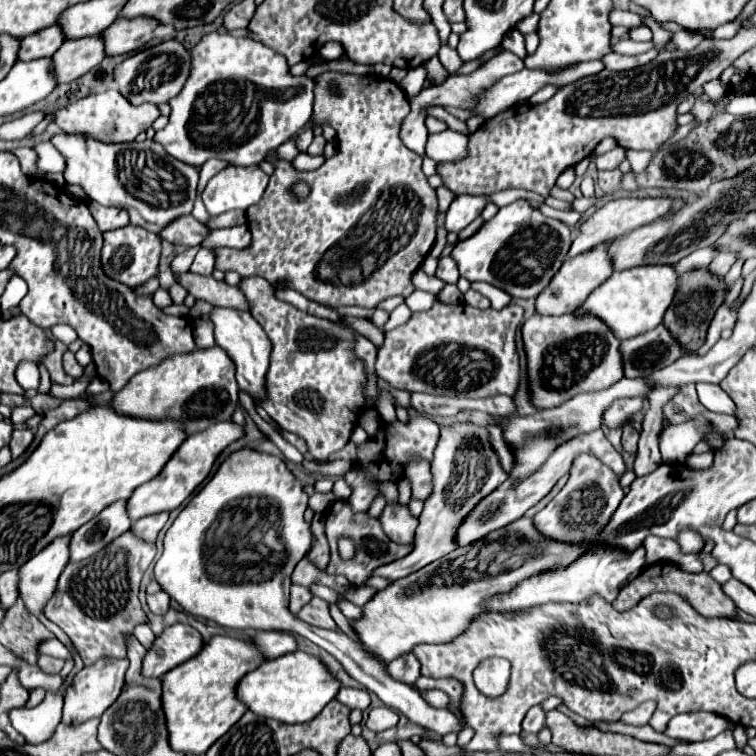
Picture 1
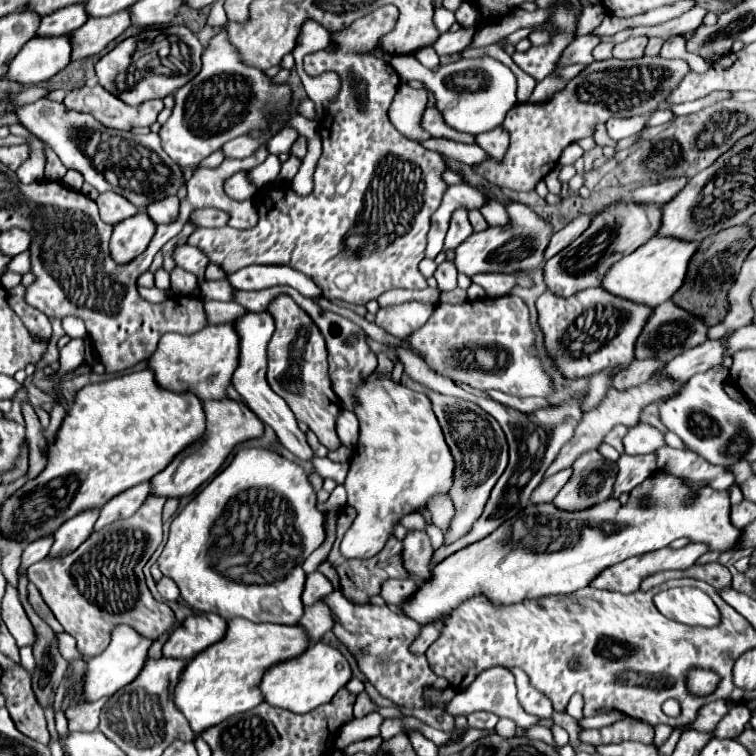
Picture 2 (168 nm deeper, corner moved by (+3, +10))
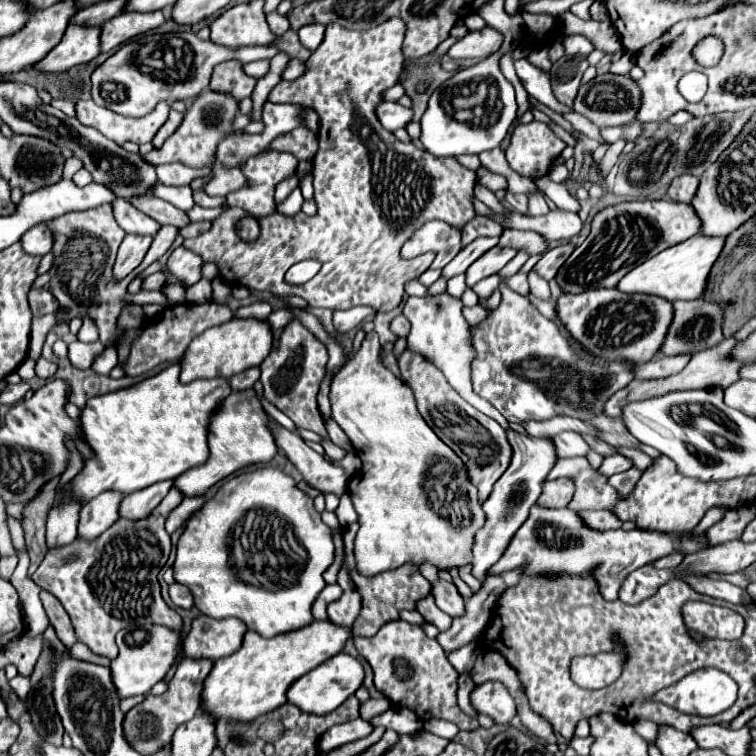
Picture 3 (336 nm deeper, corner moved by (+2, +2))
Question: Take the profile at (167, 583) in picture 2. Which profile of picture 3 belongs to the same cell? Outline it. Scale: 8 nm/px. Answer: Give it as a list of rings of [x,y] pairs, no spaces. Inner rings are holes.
[[[171,584],[169,586],[169,594],[171,594],[171,600],[173,600],[175,606],[185,608],[185,610],[193,608],[193,594],[191,594],[191,590],[187,586],[183,586],[183,584]]]

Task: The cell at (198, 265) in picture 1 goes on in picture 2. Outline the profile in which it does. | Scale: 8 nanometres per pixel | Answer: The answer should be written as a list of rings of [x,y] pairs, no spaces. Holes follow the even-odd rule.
[[[184,244],[184,246],[180,246],[180,248],[174,250],[174,260],[176,260],[176,264],[180,268],[184,268],[184,270],[188,270],[194,276],[197,276],[199,285],[192,294],[197,296],[197,298],[201,298],[200,285],[204,282],[204,270],[208,266],[206,254],[202,250],[190,246],[190,244]]]

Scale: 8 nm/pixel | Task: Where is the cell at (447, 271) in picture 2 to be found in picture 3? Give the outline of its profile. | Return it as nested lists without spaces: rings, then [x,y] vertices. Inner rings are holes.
[[[447,292],[439,294],[439,296],[411,298],[411,306],[407,300],[405,308],[403,308],[403,316],[411,322],[411,332],[407,336],[407,348],[419,350],[419,354],[423,354],[425,358],[431,358],[435,364],[439,364],[439,370],[445,374],[447,382],[453,386],[453,390],[461,398],[465,398],[471,406],[475,406],[485,416],[499,422],[499,426],[503,430],[509,430],[509,424],[505,422],[505,418],[487,400],[483,400],[479,394],[473,392],[471,364],[475,360],[475,348],[471,344],[471,324],[463,318],[461,310],[463,310],[461,300],[449,296]]]

